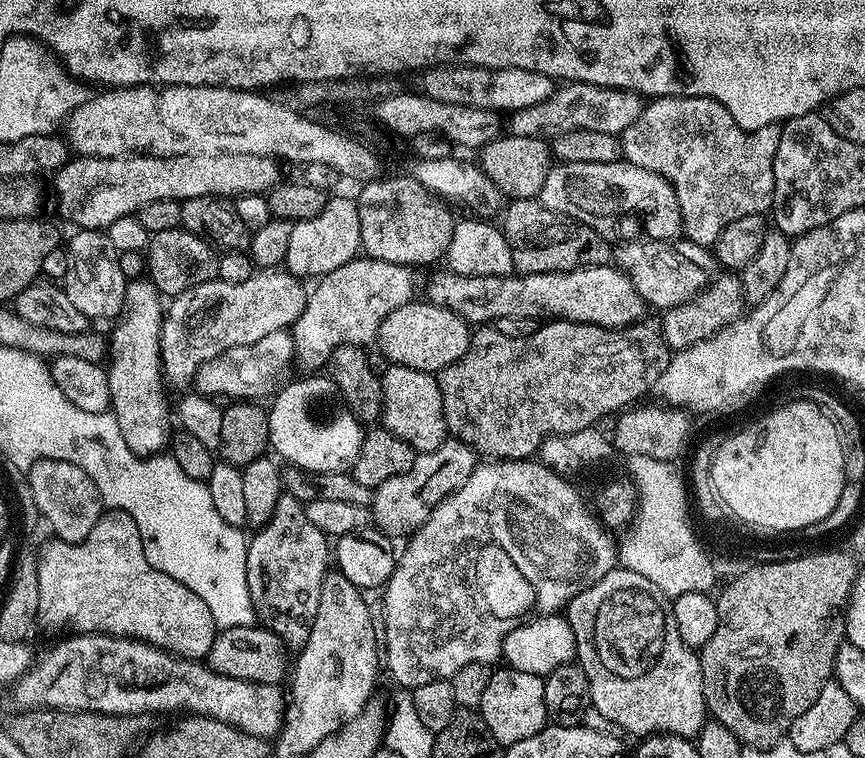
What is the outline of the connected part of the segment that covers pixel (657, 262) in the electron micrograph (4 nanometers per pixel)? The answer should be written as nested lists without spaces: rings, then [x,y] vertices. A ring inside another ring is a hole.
[[[639,238],[624,244],[615,253],[614,260],[634,282],[647,305],[659,310],[676,308],[693,300],[704,288],[712,284],[718,272],[716,257],[703,244],[687,238],[675,240],[650,240]]]

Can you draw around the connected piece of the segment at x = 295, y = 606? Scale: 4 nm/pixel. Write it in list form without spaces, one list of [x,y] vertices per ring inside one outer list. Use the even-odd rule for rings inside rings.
[[[282,494],[264,524],[251,533],[246,554],[246,582],[250,586],[250,598],[256,607],[256,619],[278,638],[282,638],[289,649],[299,650],[310,638],[314,618],[318,618],[318,602],[322,598],[322,582],[330,572],[330,540],[306,518],[304,505],[298,498]]]

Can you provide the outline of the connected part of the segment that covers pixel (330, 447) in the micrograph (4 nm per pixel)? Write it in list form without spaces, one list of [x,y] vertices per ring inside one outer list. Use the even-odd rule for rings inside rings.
[[[308,375],[305,380],[293,379],[271,397],[268,408],[271,451],[281,461],[289,460],[292,463],[289,465],[296,470],[313,474],[349,471],[364,441],[362,426],[344,407],[336,385],[327,375]]]

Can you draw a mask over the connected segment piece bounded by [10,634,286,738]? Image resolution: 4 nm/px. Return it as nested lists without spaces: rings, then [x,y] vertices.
[[[72,634],[69,640],[64,640],[61,644],[56,644],[44,657],[37,659],[28,671],[22,673],[11,685],[12,700],[20,710],[35,710],[38,708],[58,708],[61,712],[101,712],[107,716],[131,716],[139,717],[139,712],[180,712],[182,710],[197,716],[208,716],[211,720],[226,722],[246,734],[272,738],[280,731],[281,724],[284,723],[284,710],[286,707],[286,692],[280,684],[259,684],[249,680],[239,680],[230,678],[226,674],[218,674],[213,668],[208,667],[207,663],[199,660],[186,660],[182,656],[173,656],[171,652],[156,648],[152,644],[146,644],[143,640],[130,640],[126,636],[106,636],[103,634]]]

